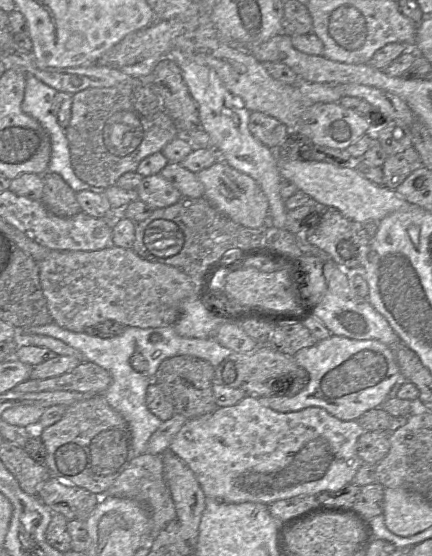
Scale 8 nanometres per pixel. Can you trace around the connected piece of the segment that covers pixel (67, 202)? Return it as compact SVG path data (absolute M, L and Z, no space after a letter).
M47 170L42 177L44 190L41 201L50 212L60 217L71 217L81 211L77 192L60 174Z

